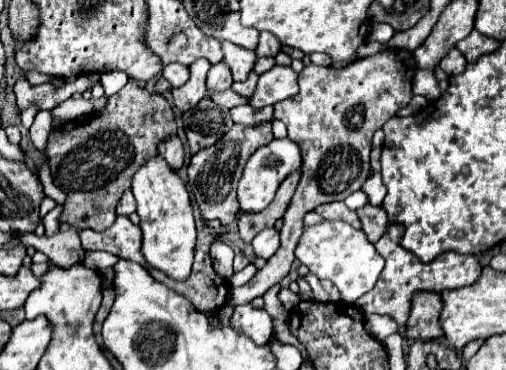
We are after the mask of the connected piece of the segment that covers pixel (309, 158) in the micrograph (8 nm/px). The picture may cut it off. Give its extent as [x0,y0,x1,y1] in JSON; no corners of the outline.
[229,50,415,308]

